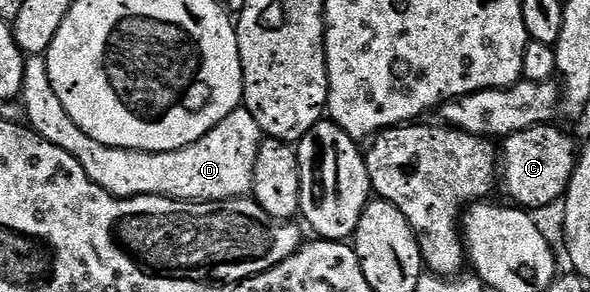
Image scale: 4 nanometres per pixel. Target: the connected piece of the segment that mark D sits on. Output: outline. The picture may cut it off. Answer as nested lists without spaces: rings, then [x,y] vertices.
[[[45,54],[26,59],[20,103],[26,106],[29,126],[41,139],[47,139],[52,145],[72,153],[90,180],[113,195],[169,195],[172,199],[213,201],[251,194],[256,157],[264,136],[252,113],[245,109],[228,113],[228,117],[224,117],[224,121],[217,123],[207,135],[200,137],[200,141],[179,151],[152,155],[148,151],[109,147],[88,137],[88,133],[84,133],[84,129],[80,129],[76,121],[68,117],[64,105],[60,105],[60,97],[56,97],[56,89],[52,89]]]

